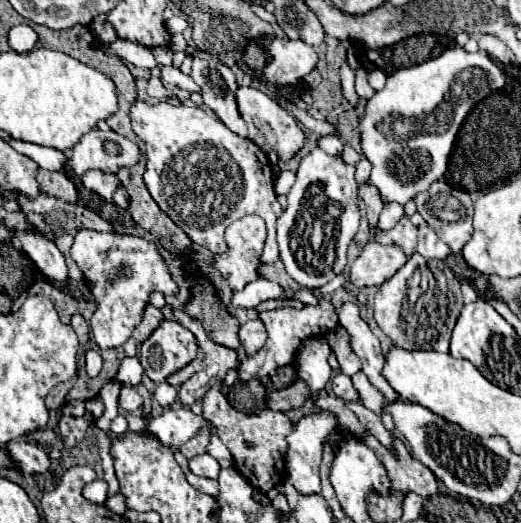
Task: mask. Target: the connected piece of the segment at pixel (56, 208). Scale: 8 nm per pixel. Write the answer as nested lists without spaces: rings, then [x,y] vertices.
[[[19,192],[17,202],[27,218],[27,224],[51,240],[57,236],[57,232],[73,232],[81,228],[111,234],[115,232],[115,228],[101,216],[97,216],[93,210],[63,202],[45,192],[39,192],[39,196],[35,198],[29,198]]]

